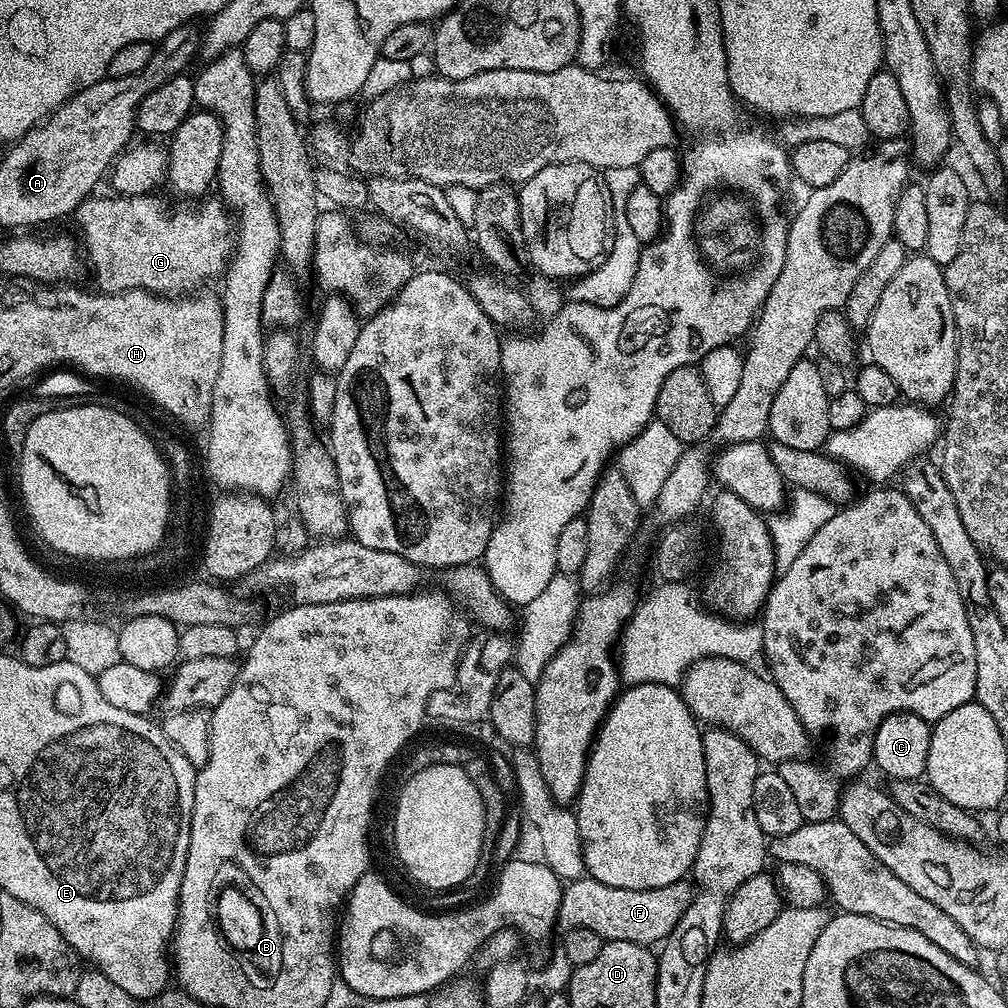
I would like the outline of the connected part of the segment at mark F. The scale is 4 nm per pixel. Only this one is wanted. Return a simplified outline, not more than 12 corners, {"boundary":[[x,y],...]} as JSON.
{"boundary":[[688,878],[622,890],[564,884],[558,924],[656,946],[693,897]]}

